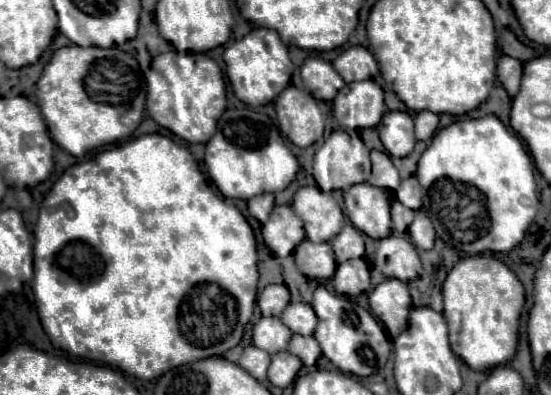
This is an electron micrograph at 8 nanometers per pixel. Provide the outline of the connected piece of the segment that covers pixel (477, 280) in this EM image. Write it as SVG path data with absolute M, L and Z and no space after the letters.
M466 256L448 272L442 294L454 354L474 370L510 362L518 346L518 320L524 306L524 286L516 274L494 256Z

